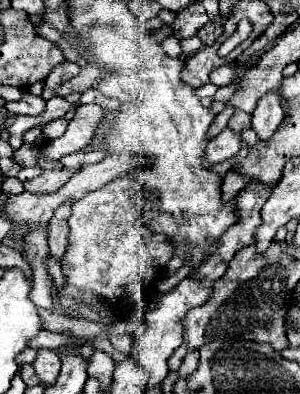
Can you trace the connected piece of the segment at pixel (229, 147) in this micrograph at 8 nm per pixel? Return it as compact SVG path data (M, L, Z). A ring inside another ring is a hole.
M225 128L217 138L209 142L209 146L205 148L205 158L209 158L211 164L225 162L237 156L239 148L241 148L241 138L231 128Z

